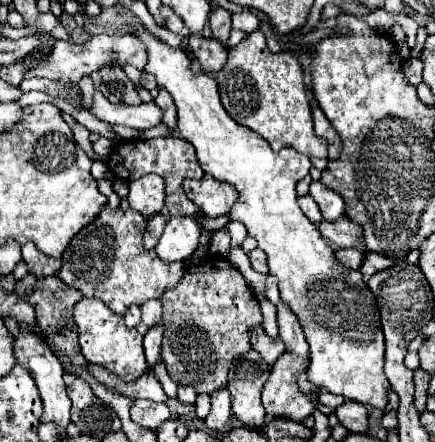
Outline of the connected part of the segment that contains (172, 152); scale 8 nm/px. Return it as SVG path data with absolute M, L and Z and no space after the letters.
M168 135L168 137L148 139L148 141L142 141L142 139L124 141L112 151L108 167L112 169L112 173L116 177L120 177L124 181L140 179L146 173L158 173L166 183L166 205L168 205L170 215L192 215L196 221L198 221L198 215L202 215L202 211L186 197L182 181L188 179L188 177L202 177L204 171L198 165L194 147L188 141L184 141L182 137Z

